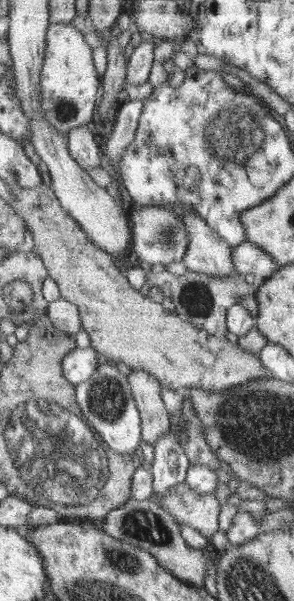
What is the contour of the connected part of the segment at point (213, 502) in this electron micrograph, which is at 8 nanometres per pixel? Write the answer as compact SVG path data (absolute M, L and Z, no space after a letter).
M178 484L174 489L170 489L160 496L156 496L154 492L154 499L157 499L158 503L175 518L175 521L181 526L191 526L196 530L199 530L206 538L210 539L214 536L218 530L220 530L220 524L218 524L218 516L220 516L220 502L218 498L212 494L198 494L194 492L192 488L188 487L188 484Z

